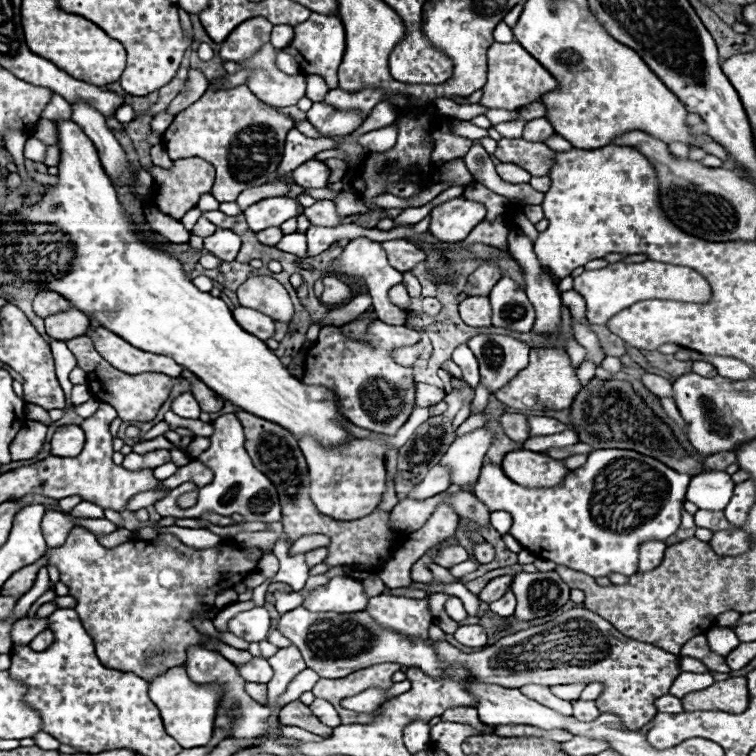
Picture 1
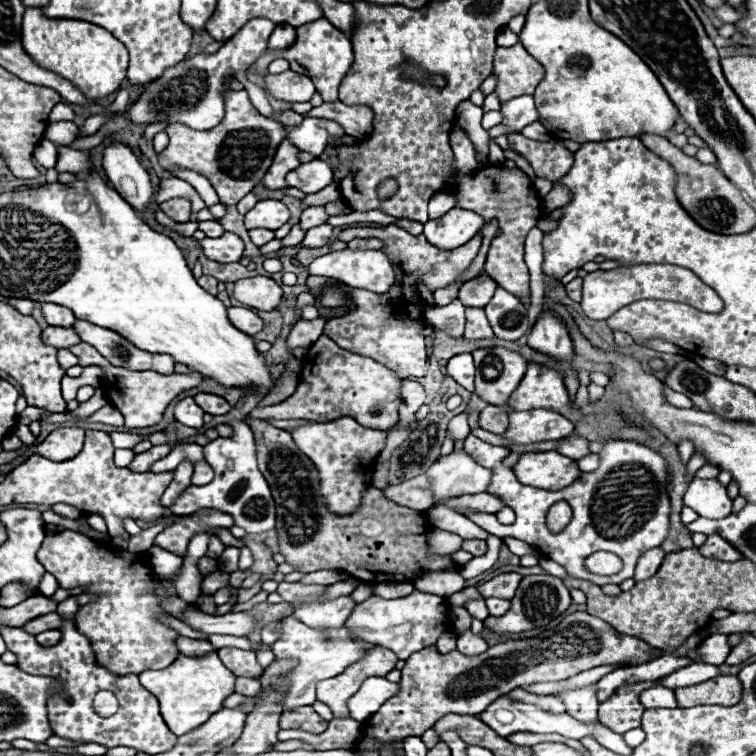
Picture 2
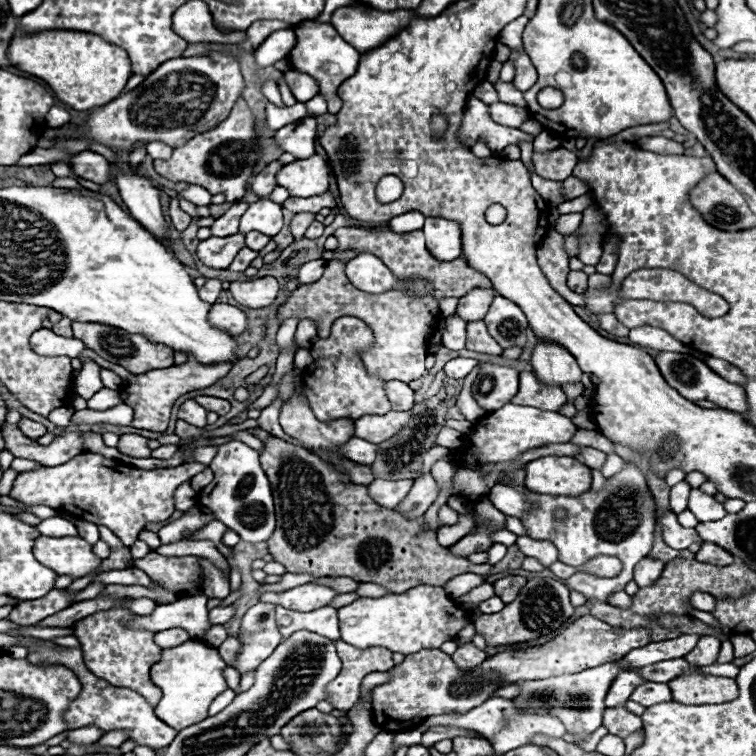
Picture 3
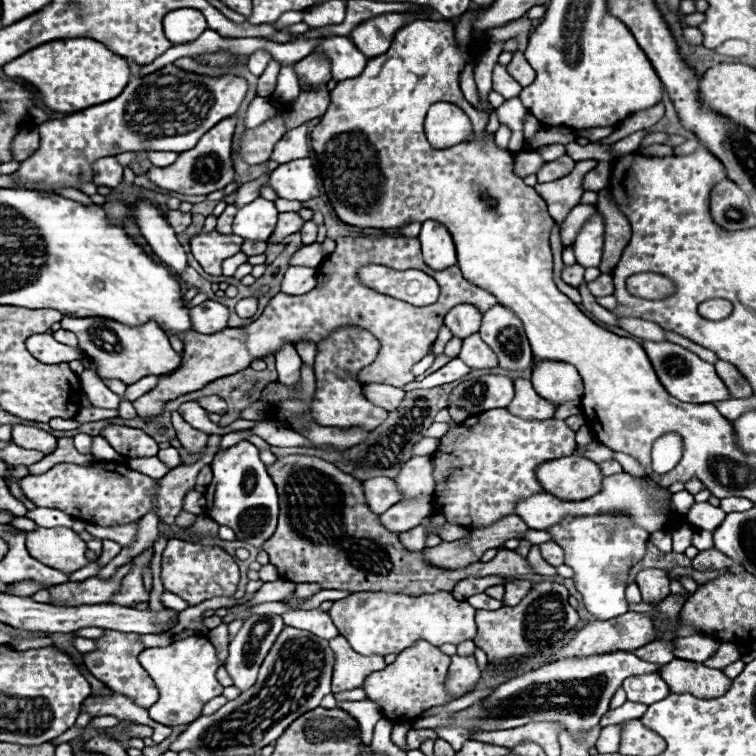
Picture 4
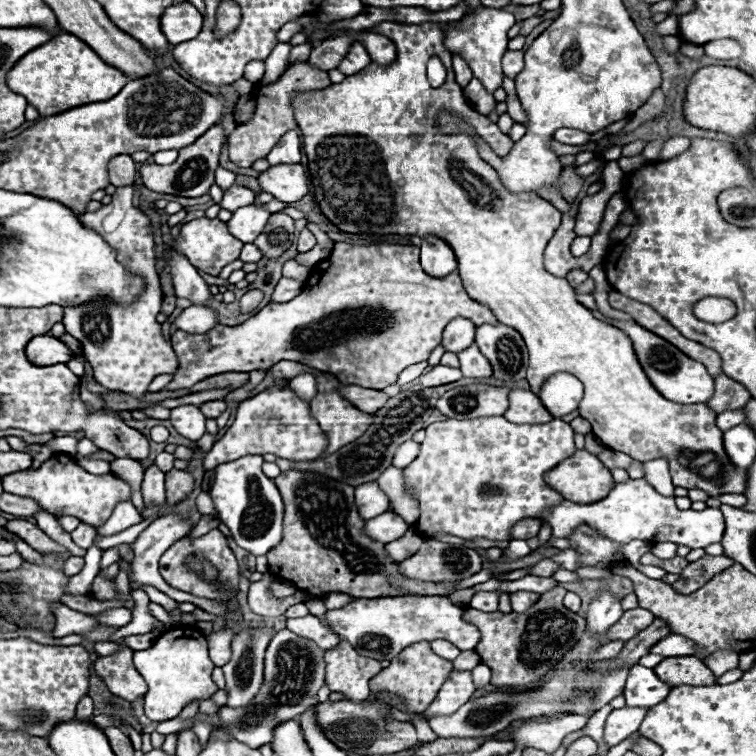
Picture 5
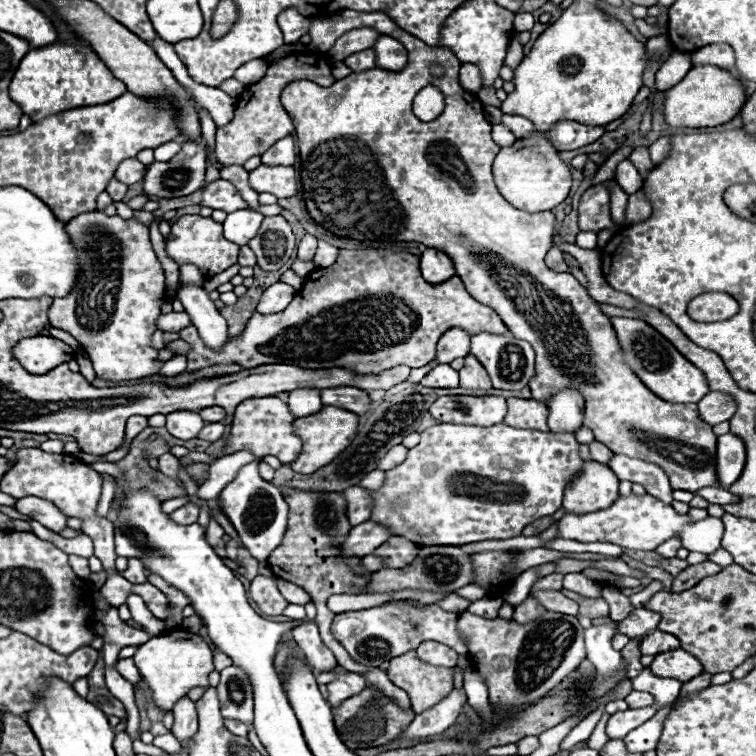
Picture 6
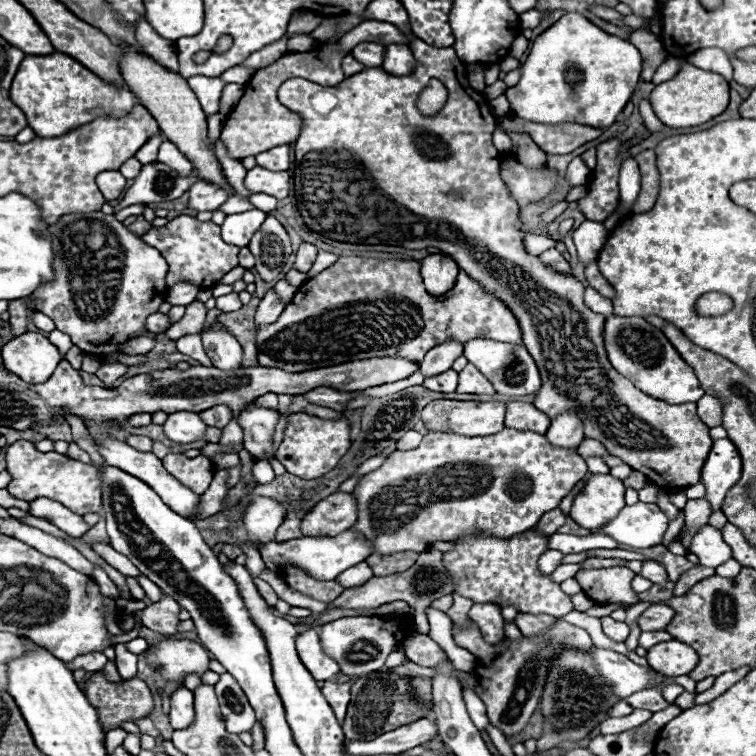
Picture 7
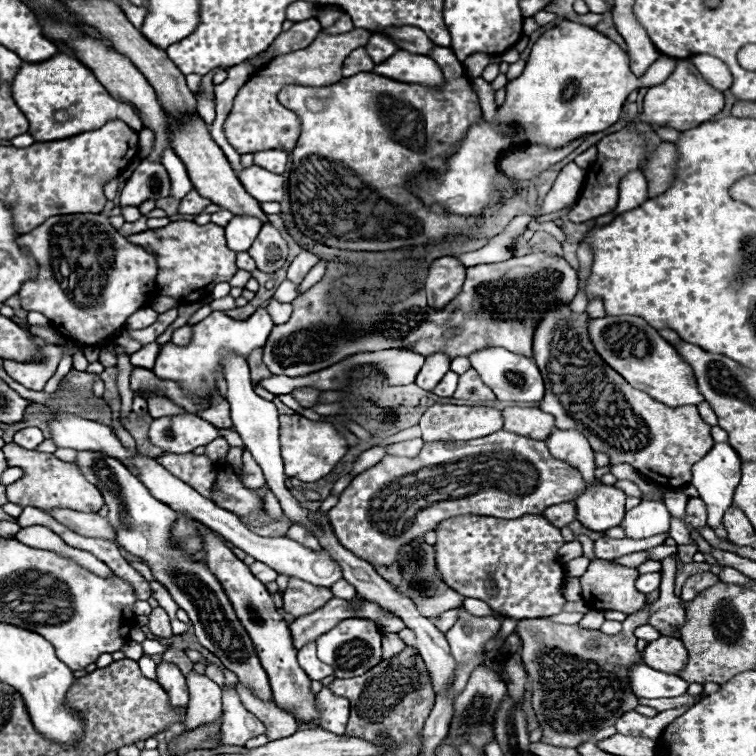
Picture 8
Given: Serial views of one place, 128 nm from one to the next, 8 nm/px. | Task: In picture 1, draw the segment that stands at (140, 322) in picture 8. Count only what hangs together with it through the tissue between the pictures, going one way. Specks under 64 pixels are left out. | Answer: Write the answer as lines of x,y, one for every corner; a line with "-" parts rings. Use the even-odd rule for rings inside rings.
238,306
232,310
234,314
234,320
250,334
266,340
266,338
272,338
274,334
274,320
258,310
252,310
252,308
244,308
244,306

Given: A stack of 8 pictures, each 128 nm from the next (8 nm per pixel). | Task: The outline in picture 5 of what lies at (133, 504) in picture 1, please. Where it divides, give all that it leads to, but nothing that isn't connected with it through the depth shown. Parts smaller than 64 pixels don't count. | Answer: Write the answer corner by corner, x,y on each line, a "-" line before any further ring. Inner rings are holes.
202,492
202,494
198,496
196,504
198,504
198,510
200,510
200,514
210,514
210,516
216,516
214,502
212,502
212,498
210,498
206,492

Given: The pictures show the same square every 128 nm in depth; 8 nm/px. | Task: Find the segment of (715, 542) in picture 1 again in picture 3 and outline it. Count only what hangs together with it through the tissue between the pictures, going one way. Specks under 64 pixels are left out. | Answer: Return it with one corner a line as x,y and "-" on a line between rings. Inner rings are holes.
704,542
700,546
700,550
696,552
696,560
698,562
706,562
706,564
716,564
716,566
728,566
734,562
734,556
728,554
726,550
722,550
720,546
716,544
710,544
710,542

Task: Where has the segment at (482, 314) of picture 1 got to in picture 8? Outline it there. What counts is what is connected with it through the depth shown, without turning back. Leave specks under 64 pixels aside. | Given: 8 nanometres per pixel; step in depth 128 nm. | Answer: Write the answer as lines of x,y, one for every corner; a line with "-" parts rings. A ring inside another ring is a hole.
468,370
466,374
460,376
458,388
454,392
454,398
458,400
472,400
472,402
486,402
486,400
496,400
494,392
478,378
476,370

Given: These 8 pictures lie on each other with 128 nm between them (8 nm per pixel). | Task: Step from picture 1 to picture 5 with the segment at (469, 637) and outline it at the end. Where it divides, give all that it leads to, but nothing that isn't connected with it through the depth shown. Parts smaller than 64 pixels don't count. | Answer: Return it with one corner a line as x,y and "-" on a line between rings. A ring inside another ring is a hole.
452,670
450,678
444,682
444,686
440,688
436,700
428,706
428,710
424,712
428,718
438,718
438,716
450,716
454,714
454,710
458,710
462,704
466,704
472,694
474,694
474,682
470,672
458,672

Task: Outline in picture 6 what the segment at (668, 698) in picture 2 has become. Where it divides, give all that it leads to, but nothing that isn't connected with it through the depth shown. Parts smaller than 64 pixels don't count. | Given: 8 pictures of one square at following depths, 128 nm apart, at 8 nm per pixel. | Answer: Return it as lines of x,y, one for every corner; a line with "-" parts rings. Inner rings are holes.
632,638
624,648
622,648
622,656
624,660
628,660
628,672
634,672
634,670
642,670
644,666
640,664
640,650
638,650
638,644
636,640
-
632,690
626,698
630,708
642,708
642,706
652,706
654,704
654,696
648,692

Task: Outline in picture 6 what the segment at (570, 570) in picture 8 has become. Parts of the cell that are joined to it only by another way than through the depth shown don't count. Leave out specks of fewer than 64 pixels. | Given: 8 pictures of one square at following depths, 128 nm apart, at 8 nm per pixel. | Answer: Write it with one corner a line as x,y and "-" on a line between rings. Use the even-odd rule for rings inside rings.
554,572
554,574
550,574
550,576
544,576
544,578
540,578
536,584
534,584
534,588
540,588
540,590
562,590
562,574
558,574
558,572

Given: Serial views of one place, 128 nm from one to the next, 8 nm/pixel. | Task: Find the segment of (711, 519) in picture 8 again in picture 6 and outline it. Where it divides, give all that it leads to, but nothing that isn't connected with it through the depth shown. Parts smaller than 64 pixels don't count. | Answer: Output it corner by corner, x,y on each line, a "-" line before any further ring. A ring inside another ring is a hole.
734,434
718,436
718,450
716,450
716,478
722,488
730,488
734,484
746,462
746,448
744,442

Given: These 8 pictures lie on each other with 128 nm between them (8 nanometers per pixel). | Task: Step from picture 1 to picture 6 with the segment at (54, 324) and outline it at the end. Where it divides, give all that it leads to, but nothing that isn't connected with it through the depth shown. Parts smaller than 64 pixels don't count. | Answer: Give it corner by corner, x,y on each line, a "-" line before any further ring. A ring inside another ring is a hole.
30,336
30,338
22,338
14,346
12,356
14,360
18,360
18,364
26,368
26,372
42,376
50,372
54,366
72,360
74,350
62,340
50,336

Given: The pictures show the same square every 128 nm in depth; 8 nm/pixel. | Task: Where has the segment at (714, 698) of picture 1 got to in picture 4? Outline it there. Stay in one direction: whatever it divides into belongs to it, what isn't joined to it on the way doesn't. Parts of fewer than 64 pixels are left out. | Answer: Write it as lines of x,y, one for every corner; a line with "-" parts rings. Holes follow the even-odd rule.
674,658
660,668
660,676
668,682
674,694
696,694
698,698
718,698
730,688
730,680
714,668
700,662
686,662

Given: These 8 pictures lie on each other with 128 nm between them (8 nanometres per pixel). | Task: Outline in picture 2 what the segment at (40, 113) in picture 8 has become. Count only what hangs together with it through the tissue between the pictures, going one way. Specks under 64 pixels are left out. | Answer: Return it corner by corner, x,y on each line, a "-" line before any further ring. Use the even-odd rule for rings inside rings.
28,8
24,12
22,48
38,66
70,80
90,100
116,92
128,70
128,50
108,30
80,20
44,18
42,8

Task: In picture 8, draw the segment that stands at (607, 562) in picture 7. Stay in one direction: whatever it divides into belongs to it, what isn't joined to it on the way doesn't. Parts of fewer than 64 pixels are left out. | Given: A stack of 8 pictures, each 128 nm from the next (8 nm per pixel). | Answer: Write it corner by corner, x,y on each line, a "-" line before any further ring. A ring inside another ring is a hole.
638,552
638,554
622,556
622,558
618,558
616,562
618,562
618,564
624,564
624,566
632,566
632,568
638,568
638,566
640,566
640,564
644,564
646,560
650,560
650,558
648,558
648,554
646,554
646,552

